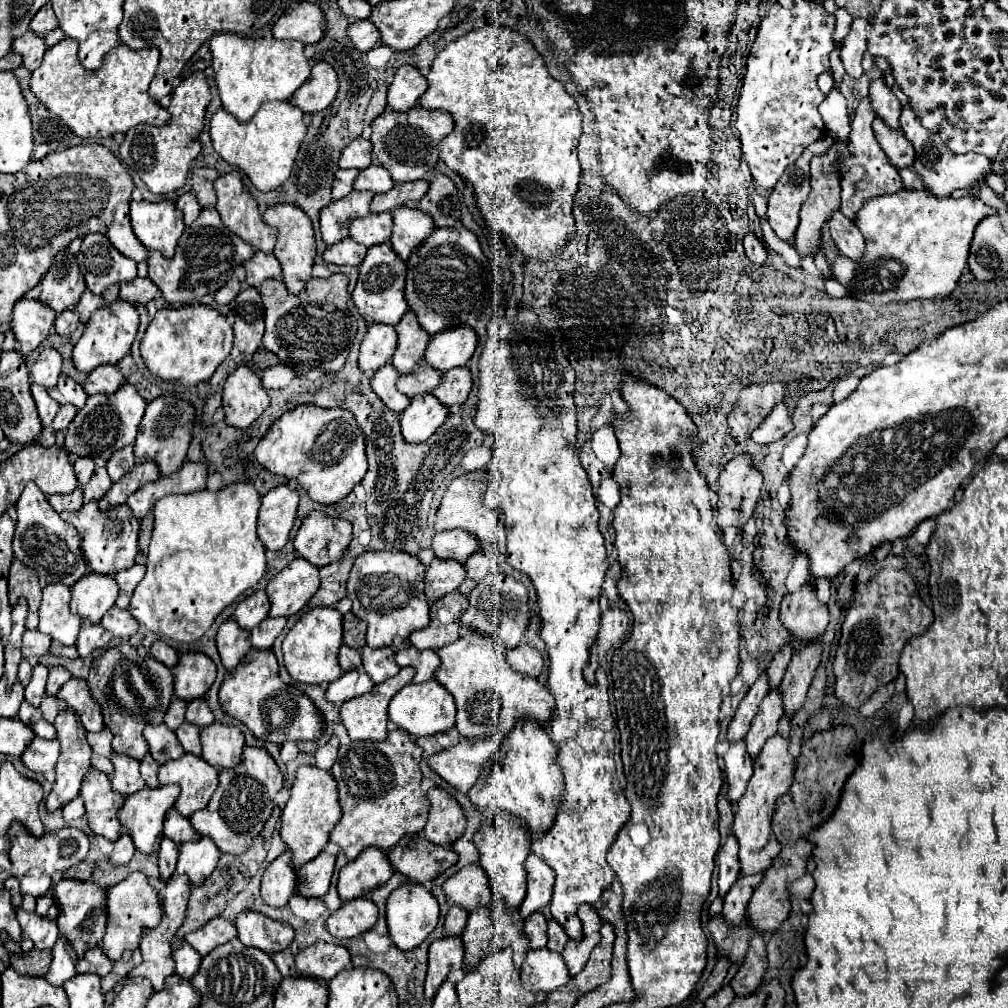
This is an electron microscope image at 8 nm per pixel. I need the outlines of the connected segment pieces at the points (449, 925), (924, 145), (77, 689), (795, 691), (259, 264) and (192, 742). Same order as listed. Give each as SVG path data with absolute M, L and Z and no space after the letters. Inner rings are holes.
M455 904L449 908L449 914L445 916L445 936L461 936L463 928L465 928L465 922L467 922L467 916L463 912L463 908L455 908Z
M905 104L901 108L901 128L905 132L905 136L913 142L913 148L917 152L915 162L913 162L913 170L921 176L923 186L929 194L933 194L935 198L943 198L943 196L951 196L951 186L973 186L975 182L983 180L987 176L987 172L991 172L991 160L983 154L955 154L947 148L947 144L941 140L939 134L927 130L923 124L919 124L921 120L917 118L915 110L911 108L911 104Z
M71 678L65 682L57 694L65 704L79 716L83 728L87 732L101 732L103 730L103 716L101 708L97 702L91 700L91 694L87 692L87 682L85 680L75 680Z
M805 644L799 654L793 654L791 664L779 684L779 692L783 696L783 716L793 718L795 712L803 706L819 660L821 644Z
M255 252L255 256L251 260L247 260L243 266L247 270L245 282L251 288L259 288L263 284L263 280L267 280L267 278L281 278L281 266L273 254Z
M183 722L175 734L177 734L181 746L185 748L185 752L191 752L191 754L195 754L195 756L201 756L199 728L195 728L195 724L187 724L187 722Z

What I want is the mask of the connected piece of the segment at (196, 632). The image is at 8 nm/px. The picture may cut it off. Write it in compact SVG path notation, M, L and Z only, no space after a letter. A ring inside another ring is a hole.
M239 482L225 486L219 492L197 494L173 494L161 498L155 508L155 528L149 544L147 574L131 596L129 612L149 632L155 632L163 640L193 644L213 624L213 620L233 604L241 594L255 588L265 574L265 546L255 534L257 512L261 496L251 482Z

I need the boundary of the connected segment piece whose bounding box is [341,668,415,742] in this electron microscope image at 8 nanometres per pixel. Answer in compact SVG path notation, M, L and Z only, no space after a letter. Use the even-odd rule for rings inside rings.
M403 668L397 676L383 684L375 684L371 692L349 700L341 706L341 722L351 740L381 742L387 738L387 704L413 680L413 668Z

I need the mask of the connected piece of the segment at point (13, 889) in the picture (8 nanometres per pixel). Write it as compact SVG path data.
M9 878L5 882L5 890L9 890L11 898L13 898L13 908L17 910L21 906L21 892L19 892L19 880L17 878Z

